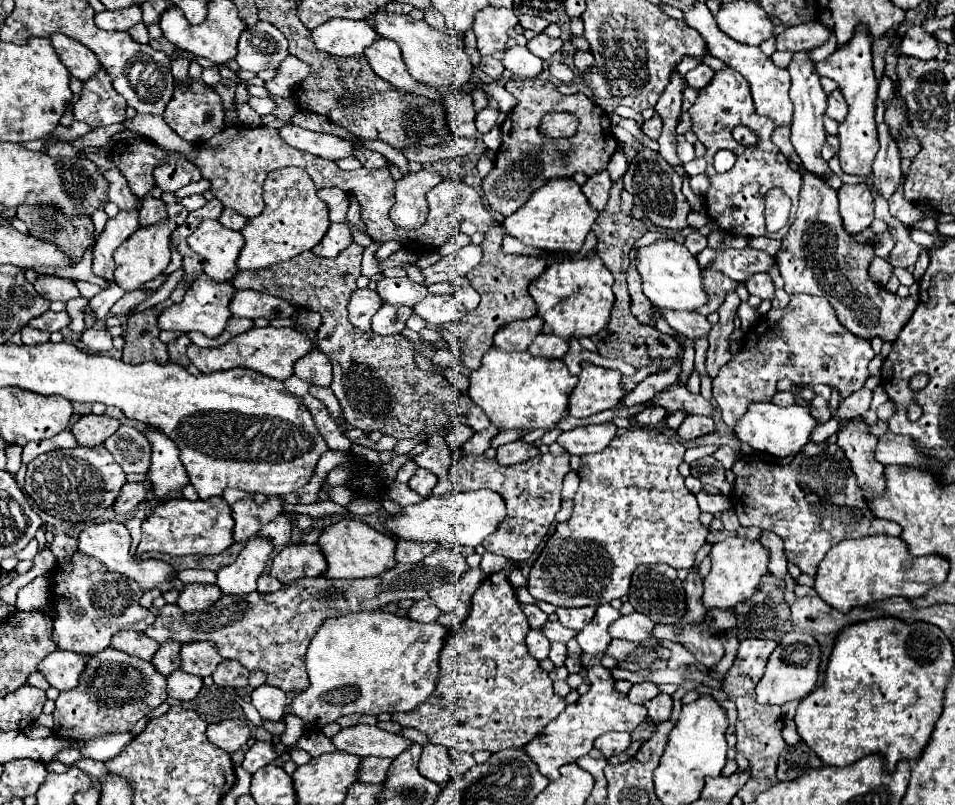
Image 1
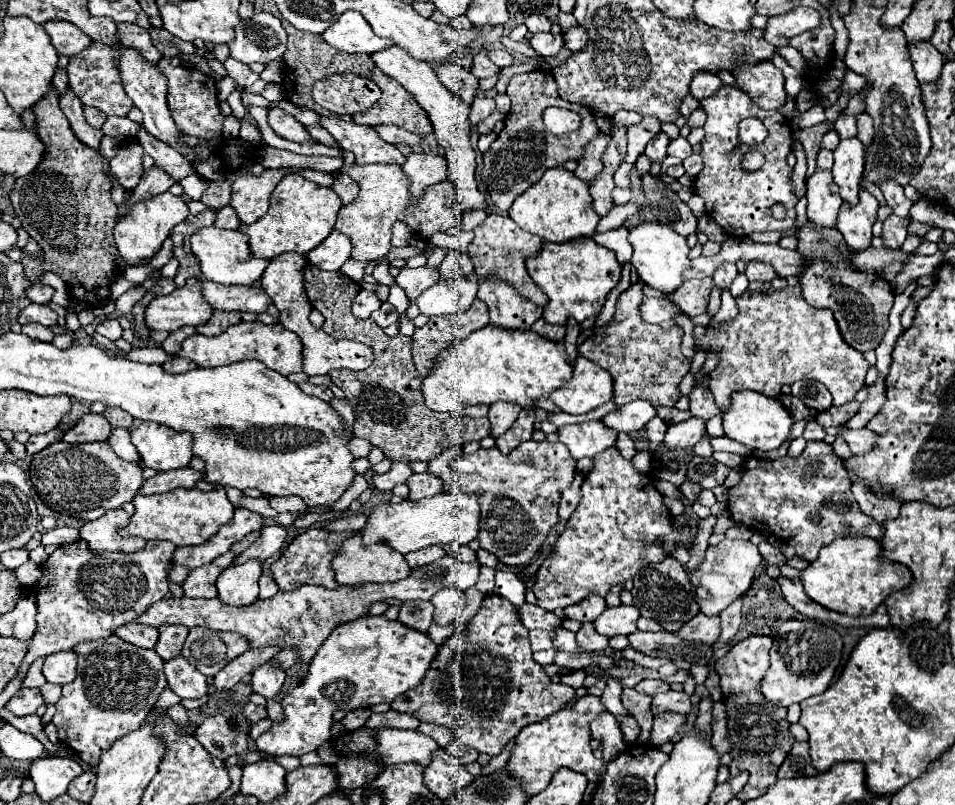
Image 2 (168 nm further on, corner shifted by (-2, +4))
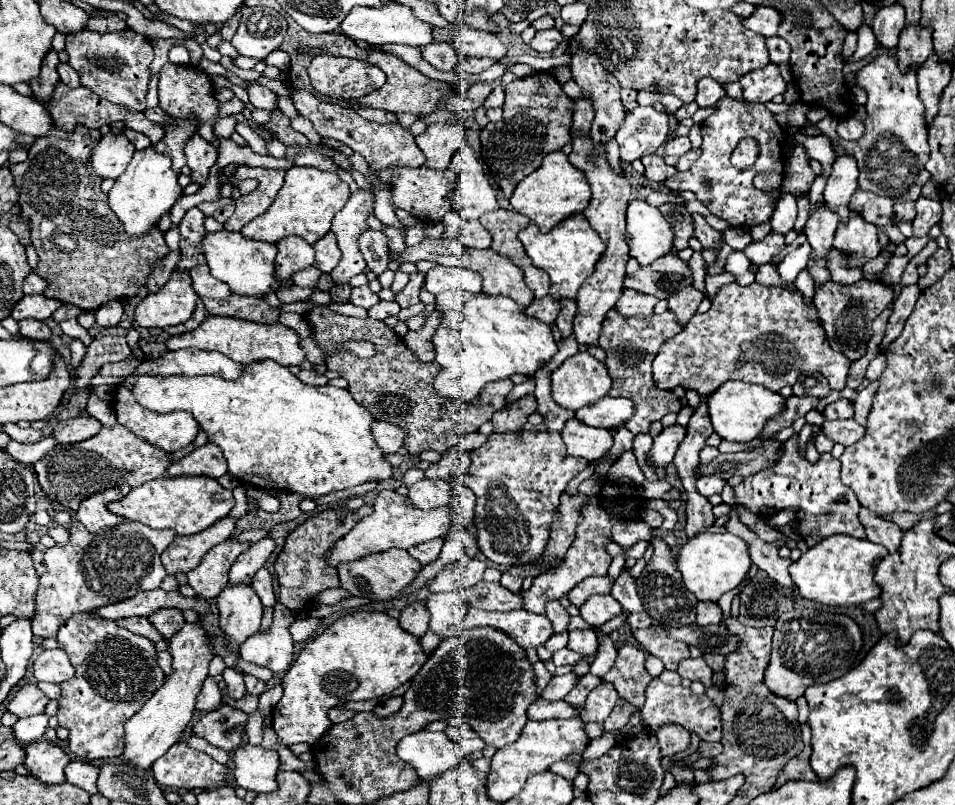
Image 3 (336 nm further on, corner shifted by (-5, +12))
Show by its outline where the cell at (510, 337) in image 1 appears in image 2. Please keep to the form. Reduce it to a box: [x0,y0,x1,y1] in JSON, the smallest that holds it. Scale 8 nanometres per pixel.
[467,274,543,330]

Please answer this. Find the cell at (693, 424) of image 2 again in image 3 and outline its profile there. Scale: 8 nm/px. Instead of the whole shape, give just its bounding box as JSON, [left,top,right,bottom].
[646,424,686,468]

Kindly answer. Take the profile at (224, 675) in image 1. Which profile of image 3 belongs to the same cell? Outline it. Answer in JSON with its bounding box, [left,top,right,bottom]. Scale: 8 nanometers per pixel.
[222,668,246,700]

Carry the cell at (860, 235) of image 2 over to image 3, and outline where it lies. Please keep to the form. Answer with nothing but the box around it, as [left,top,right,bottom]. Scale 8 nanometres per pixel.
[834,214,880,268]

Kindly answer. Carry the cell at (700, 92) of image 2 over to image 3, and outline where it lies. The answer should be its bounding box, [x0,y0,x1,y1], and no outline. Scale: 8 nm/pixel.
[696,78,726,108]

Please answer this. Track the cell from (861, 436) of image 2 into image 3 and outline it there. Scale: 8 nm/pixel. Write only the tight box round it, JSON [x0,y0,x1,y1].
[820,420,864,446]

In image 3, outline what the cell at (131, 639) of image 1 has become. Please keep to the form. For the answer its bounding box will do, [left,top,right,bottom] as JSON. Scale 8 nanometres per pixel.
[118,616,164,642]

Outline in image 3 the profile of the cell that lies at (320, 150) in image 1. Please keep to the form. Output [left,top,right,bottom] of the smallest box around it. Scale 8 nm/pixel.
[246,80,276,112]

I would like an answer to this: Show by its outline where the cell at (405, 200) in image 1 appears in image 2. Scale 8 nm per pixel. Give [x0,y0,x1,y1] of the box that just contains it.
[403,152,447,202]

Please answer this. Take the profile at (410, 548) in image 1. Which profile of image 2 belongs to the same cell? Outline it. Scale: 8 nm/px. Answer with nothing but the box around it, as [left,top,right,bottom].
[405,546,445,568]

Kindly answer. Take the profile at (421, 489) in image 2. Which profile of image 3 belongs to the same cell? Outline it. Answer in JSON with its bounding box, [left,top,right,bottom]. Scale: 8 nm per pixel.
[408,480,454,510]

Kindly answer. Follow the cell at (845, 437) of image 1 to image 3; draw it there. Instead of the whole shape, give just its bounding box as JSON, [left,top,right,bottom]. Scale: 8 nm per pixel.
[860,508,902,554]

